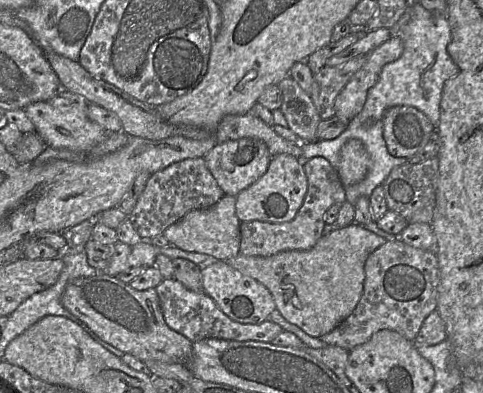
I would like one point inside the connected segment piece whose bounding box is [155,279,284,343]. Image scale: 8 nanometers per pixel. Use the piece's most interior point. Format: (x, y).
(196, 316)

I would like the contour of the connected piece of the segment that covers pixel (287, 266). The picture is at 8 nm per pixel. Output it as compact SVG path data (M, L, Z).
M353 222L347 226L334 230L326 235L323 235L317 241L317 243L308 250L282 251L277 254L266 256L266 257L246 256L239 253L236 256L228 258L227 260L219 260L219 259L216 260L226 262L229 266L231 266L235 270L238 270L242 274L249 276L255 279L256 281L258 281L259 283L263 284L272 294L276 305L276 310L278 310L288 322L298 326L308 335L319 338L320 336L323 336L331 332L335 327L337 327L345 318L347 318L353 312L363 293L363 286L364 286L364 279L365 279L365 270L364 270L365 262L368 256L374 250L376 250L379 246L385 244L386 242L387 240L385 238L365 229L362 225Z

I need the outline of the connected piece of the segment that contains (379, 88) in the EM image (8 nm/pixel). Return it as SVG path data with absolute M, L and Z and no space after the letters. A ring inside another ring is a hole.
M419 3L413 6L410 12L410 21L398 33L403 41L403 52L396 61L383 66L377 82L367 93L361 112L350 120L348 127L339 137L301 145L301 159L323 157L336 169L342 146L349 139L362 142L369 155L370 166L361 181L345 187L346 202L353 205L358 198L369 197L372 191L384 182L393 168L407 163L406 158L394 157L388 152L383 138L384 112L394 106L411 106L426 115L436 128L440 119L440 101L444 83L459 72L458 66L447 52L447 46L451 41L451 30L446 13L432 13Z

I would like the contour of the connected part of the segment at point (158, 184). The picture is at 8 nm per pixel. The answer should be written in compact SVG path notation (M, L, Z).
M188 158L151 174L128 218L141 239L148 240L151 237L162 235L170 225L179 221L189 211L209 208L224 195L223 190L207 168L204 158Z

